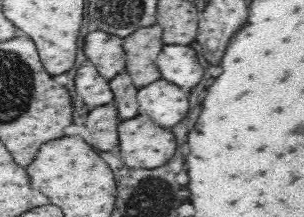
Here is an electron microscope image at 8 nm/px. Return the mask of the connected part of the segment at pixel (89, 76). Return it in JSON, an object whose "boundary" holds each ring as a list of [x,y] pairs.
{"boundary":[[[85,63],[75,77],[75,87],[85,105],[97,107],[97,105],[107,105],[113,101],[113,93],[109,89],[109,81],[103,79],[93,63]]]}

